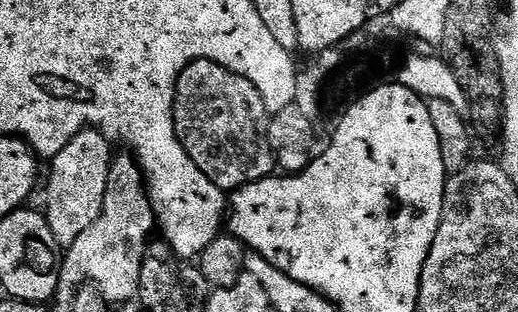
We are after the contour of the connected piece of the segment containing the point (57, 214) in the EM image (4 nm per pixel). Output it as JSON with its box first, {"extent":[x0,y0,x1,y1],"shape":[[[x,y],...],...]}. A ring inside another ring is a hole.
{"extent":[44,128,112,248],"shape":[[[87,128],[72,136],[72,140],[68,140],[68,144],[64,144],[62,151],[49,163],[50,179],[46,182],[44,213],[47,224],[52,228],[52,236],[57,240],[59,247],[68,248],[81,234],[88,232],[92,224],[96,224],[104,208],[104,188],[108,188],[108,172],[112,161],[110,149],[112,143],[101,129]]]}

